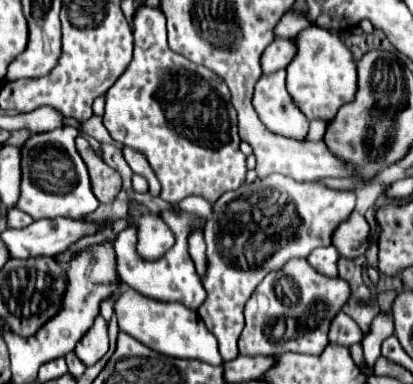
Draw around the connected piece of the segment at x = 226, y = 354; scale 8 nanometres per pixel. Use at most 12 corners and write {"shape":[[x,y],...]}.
{"shape":[[269,175],[213,203],[199,315],[223,361],[263,277],[307,259],[355,191]]}

